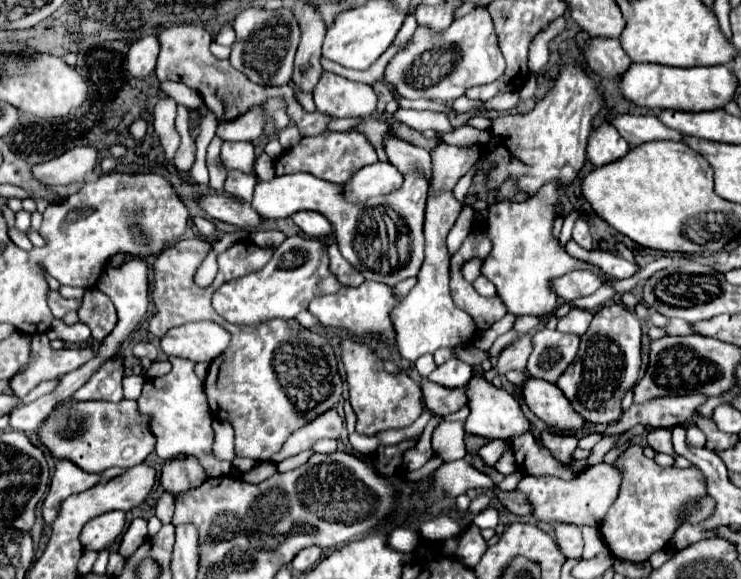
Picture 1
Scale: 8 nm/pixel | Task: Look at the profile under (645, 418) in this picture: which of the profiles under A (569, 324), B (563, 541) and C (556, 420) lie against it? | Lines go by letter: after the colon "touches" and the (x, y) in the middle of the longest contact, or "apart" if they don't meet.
A: apart
B: apart
C: apart

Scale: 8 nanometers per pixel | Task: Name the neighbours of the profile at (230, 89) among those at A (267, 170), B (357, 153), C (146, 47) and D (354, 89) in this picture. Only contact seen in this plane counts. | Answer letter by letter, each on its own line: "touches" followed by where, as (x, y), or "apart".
A: apart
B: touches (314, 135)
C: touches (158, 53)
D: touches (324, 114)

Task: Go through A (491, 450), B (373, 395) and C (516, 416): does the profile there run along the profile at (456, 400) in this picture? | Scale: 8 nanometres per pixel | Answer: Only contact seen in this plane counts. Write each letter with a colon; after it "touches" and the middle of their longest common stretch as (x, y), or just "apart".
A: apart
B: touches (422, 393)
C: touches (465, 395)

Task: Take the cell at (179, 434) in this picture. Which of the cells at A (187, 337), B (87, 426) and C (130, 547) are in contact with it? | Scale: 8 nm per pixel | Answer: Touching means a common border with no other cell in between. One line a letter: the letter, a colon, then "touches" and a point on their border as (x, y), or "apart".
A: touches (182, 357)
B: touches (147, 423)
C: apart

